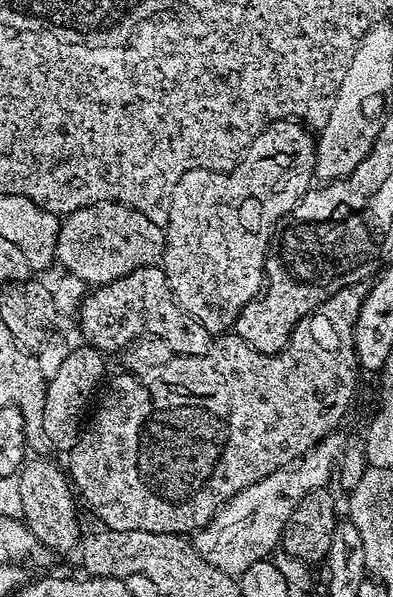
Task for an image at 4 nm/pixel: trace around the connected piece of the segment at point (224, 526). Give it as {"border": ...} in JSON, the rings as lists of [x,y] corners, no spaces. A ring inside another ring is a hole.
{"border":[[[328,434],[312,446],[294,466],[279,468],[253,482],[251,486],[242,488],[236,496],[229,498],[217,509],[214,518],[206,526],[194,533],[193,543],[201,558],[217,566],[217,570],[236,578],[258,560],[268,559],[280,547],[283,527],[289,514],[293,514],[297,502],[301,502],[301,498],[309,494],[309,490],[327,488],[330,485],[337,461],[344,451],[345,443],[343,444],[339,434]]]}

